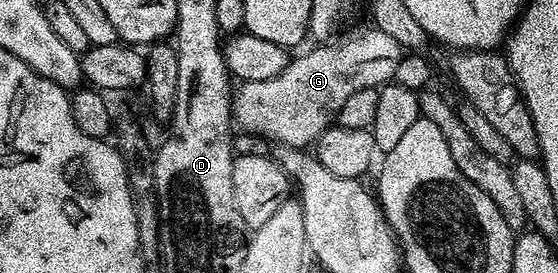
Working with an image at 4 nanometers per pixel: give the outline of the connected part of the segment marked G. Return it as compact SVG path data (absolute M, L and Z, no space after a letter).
M368 27L365 33L356 33L337 45L320 43L309 51L305 57L293 56L288 65L274 79L243 82L235 90L232 99L232 115L235 124L243 132L256 133L267 138L269 142L281 141L288 149L303 150L304 145L311 146L322 135L322 131L333 124L336 112L354 95L354 91L380 89L395 78L398 65L406 56L406 50L391 35L385 35L375 27Z

